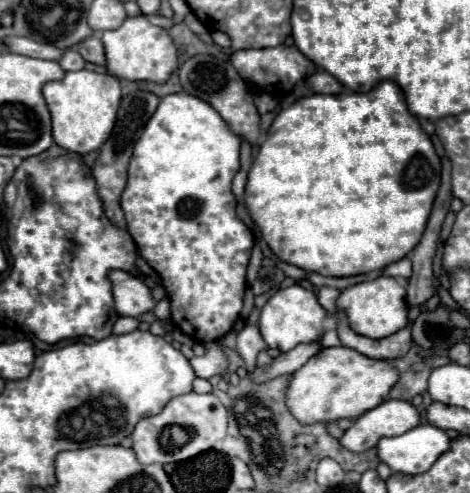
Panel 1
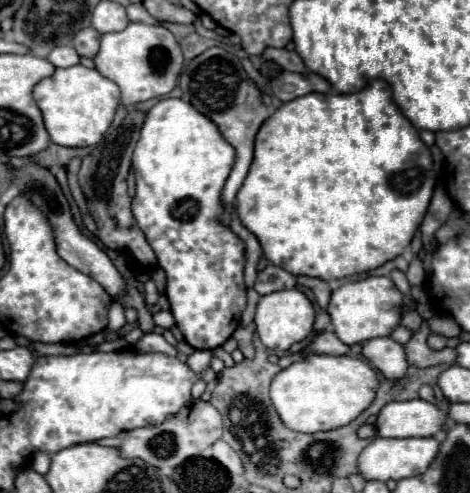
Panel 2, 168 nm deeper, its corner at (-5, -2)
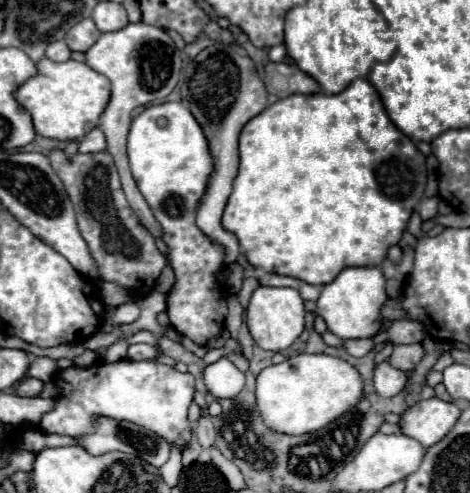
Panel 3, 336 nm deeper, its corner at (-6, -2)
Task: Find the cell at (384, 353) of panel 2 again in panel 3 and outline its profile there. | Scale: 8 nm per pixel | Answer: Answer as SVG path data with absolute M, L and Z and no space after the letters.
M387 360L375 368L375 390L379 396L383 398L397 396L405 388L405 384L407 384L407 374L397 368L391 368Z

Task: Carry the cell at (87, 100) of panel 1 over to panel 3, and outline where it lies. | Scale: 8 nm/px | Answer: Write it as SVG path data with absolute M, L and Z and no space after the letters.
M41 58L35 62L37 74L23 82L13 98L31 114L37 134L55 140L79 140L99 124L99 116L109 100L109 80L83 62L53 62Z

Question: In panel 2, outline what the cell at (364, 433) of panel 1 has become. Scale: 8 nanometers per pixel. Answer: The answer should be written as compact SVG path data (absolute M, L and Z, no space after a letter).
M426 400L388 402L376 418L376 436L382 438L412 438L436 436L446 422L446 412Z

